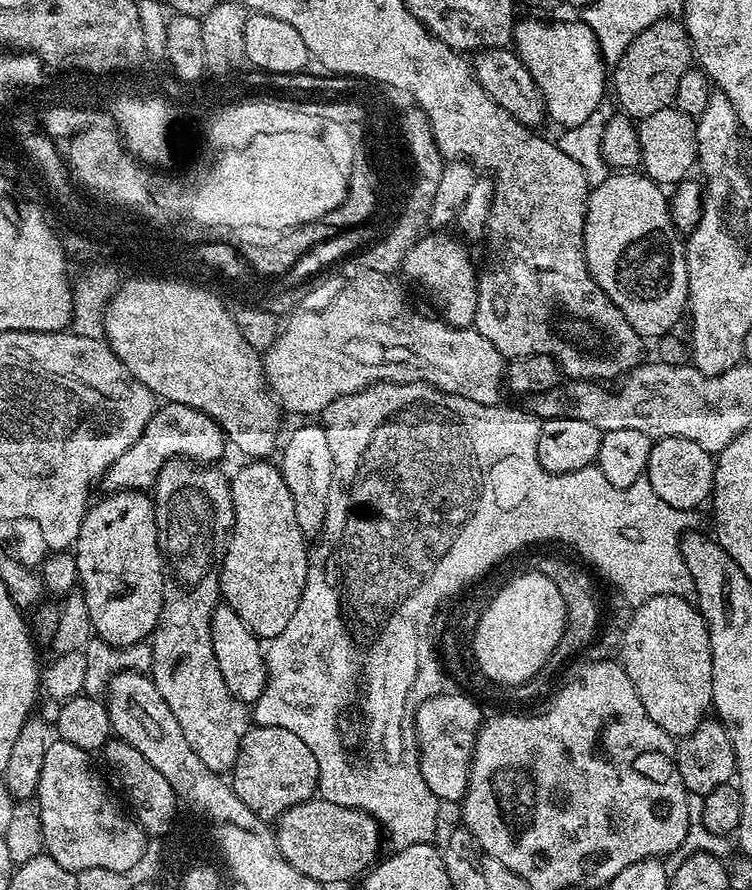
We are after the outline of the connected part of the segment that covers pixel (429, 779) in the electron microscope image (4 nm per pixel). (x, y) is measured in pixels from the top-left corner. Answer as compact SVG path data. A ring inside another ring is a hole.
M441 691L429 700L423 700L414 717L416 743L420 745L420 769L426 786L441 802L463 801L468 789L468 776L476 751L476 735L480 733L482 715L471 695L463 691Z

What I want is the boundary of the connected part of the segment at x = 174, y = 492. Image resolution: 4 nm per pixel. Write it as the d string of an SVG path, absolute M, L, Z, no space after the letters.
M183 458L168 460L162 466L154 485L154 518L158 526L160 556L164 560L164 601L156 631L150 637L152 667L150 675L158 694L166 698L166 706L174 710L178 726L186 734L191 749L202 758L210 770L219 774L231 773L236 765L240 740L246 731L240 725L237 700L226 690L218 658L214 658L214 642L210 642L210 618L221 603L220 567L228 549L234 526L234 498L229 473L219 472L219 467L205 466Z

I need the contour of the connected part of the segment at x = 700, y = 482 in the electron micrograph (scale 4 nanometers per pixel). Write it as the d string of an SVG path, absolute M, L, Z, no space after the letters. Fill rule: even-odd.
M662 438L655 441L650 450L646 478L650 486L654 486L654 494L658 494L666 506L674 506L679 512L690 512L699 509L699 504L709 503L715 469L713 453L702 450L698 442L690 438Z

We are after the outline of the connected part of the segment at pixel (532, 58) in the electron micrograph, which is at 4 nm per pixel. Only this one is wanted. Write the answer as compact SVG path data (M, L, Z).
M520 19L513 25L513 47L520 57L520 60L530 70L531 77L535 84L543 92L544 105L547 117L560 124L563 129L577 128L590 118L590 114L601 109L601 102L606 90L610 74L607 61L601 54L601 48L598 44L594 32L584 24L582 20L576 22L556 22L548 24L536 20Z

